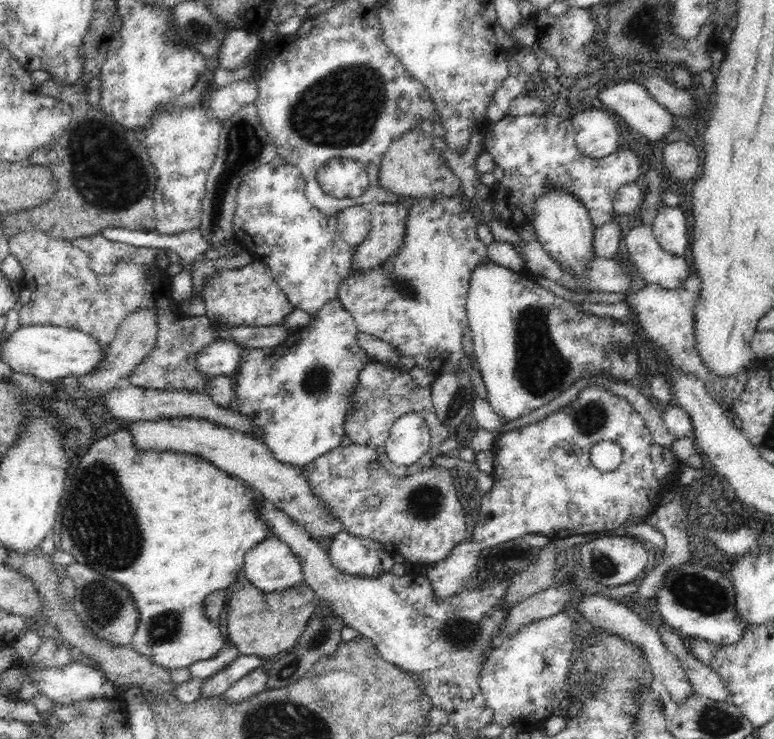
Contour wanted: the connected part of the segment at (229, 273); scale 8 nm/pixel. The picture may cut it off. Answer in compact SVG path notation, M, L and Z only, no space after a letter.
M253 261L242 268L226 268L226 270L214 271L212 280L204 287L203 296L206 302L207 317L224 329L236 326L275 326L284 323L286 316L295 307L289 302L286 294L276 285L271 271L266 264Z

